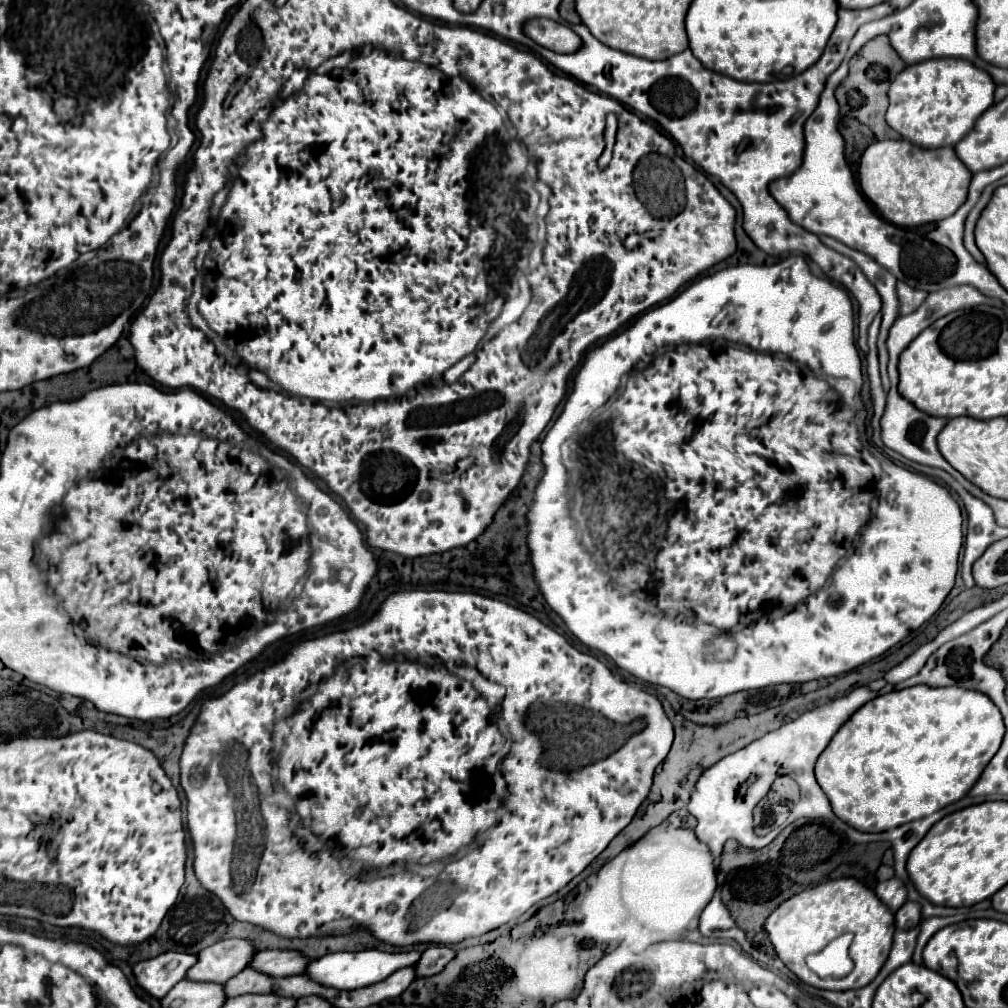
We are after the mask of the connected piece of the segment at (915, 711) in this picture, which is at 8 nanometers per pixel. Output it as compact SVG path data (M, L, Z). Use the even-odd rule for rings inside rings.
M913 686L893 690L869 700L853 718L849 718L849 722L845 722L817 760L815 776L837 818L861 832L885 832L961 800L999 750L1003 736L1003 716L983 692L961 686Z

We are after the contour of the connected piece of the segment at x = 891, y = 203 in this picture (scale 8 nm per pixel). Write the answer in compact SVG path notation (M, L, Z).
M907 140L873 142L861 156L859 186L881 218L901 228L937 222L955 214L965 202L973 174L957 158L953 146L921 148Z

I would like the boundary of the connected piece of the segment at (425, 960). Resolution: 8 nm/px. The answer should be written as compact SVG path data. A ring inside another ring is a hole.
M433 946L433 948L427 948L419 962L413 966L415 968L415 976L417 978L425 978L425 976L433 976L433 974L439 974L445 964L455 956L455 952L447 946Z

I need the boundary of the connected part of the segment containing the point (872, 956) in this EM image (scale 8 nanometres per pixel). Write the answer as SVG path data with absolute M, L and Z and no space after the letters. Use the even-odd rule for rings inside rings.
M837 878L837 880L821 882L813 888L805 888L803 892L785 900L767 918L765 930L769 932L769 938L775 946L777 956L799 980L803 980L805 984L811 984L815 988L823 988L823 990L855 990L855 988L867 986L877 976L881 966L885 964L891 944L893 944L895 914L863 882L859 882L855 878ZM845 932L855 934L851 952L849 952L855 962L853 972L839 980L819 978L817 974L813 974L807 968L805 958L813 952L823 950L833 938L837 938Z

